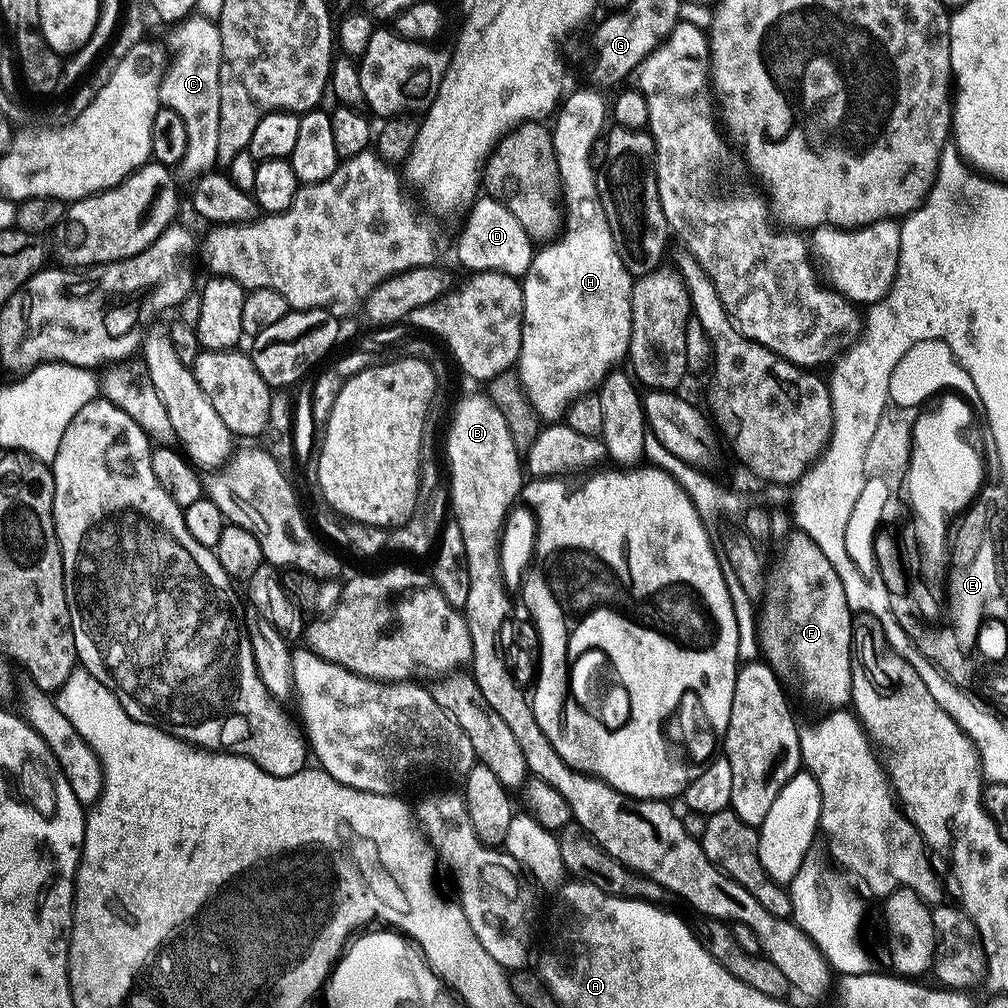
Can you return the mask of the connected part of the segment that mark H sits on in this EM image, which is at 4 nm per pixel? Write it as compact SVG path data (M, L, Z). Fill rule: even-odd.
M584 86L581 92L569 91L563 97L562 103L559 105L558 111L555 113L554 121L556 125L551 125L550 131L552 134L552 141L554 142L554 154L558 162L558 172L560 174L560 188L562 191L562 216L565 222L562 226L562 235L543 245L544 248L535 253L528 267L528 272L523 276L522 283L524 285L524 325L522 326L522 342L520 343L520 359L518 361L518 375L520 377L520 384L524 388L524 393L528 396L530 406L534 406L536 415L540 417L541 421L556 422L567 413L569 406L571 406L579 396L587 396L595 393L599 389L600 384L606 379L617 366L625 363L628 355L628 343L630 342L630 330L632 329L632 286L634 278L626 270L626 266L622 266L622 258L618 258L618 254L614 250L614 238L610 234L610 222L608 217L610 215L609 209L604 209L605 197L599 190L597 184L597 169L592 168L592 143L596 139L601 139L602 133L605 131L604 119L609 119L610 108L604 105L604 100L599 91L593 90L591 87Z

